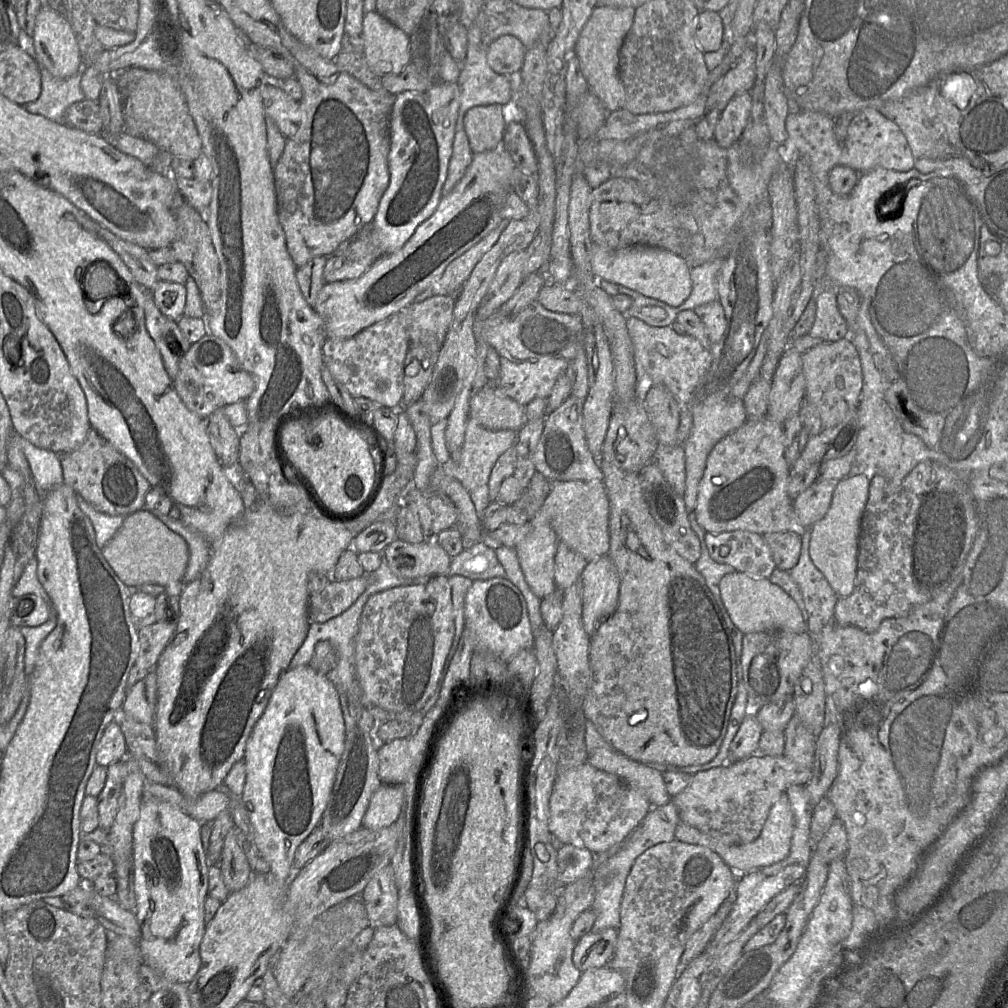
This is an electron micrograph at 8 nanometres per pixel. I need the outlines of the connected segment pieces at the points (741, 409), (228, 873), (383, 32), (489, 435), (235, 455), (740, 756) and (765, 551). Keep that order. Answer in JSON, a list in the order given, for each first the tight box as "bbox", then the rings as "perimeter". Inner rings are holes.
[{"bbox":[682,399,747,514],"perimeter":[[[709,399],[690,406],[692,427],[688,437],[682,443],[686,464],[686,485],[683,494],[688,514],[695,510],[698,487],[704,475],[707,458],[714,446],[725,436],[740,428],[747,420],[746,407],[742,399]]]},{"bbox":[219,827,254,893],"perimeter":[[[233,827],[226,835],[219,862],[223,881],[230,893],[244,888],[254,874],[238,845],[236,828]]]},{"bbox":[363,11,410,76],"perimeter":[[[377,11],[364,13],[363,54],[378,76],[399,74],[410,62],[409,36]]]},{"bbox":[442,417,517,492],"perimeter":[[[470,417],[466,425],[460,460],[455,462],[450,458],[442,466],[447,474],[457,479],[468,492],[471,492],[479,486],[487,486],[497,459],[514,446],[516,439],[517,432],[514,430],[489,430]]]},{"bbox":[207,408,240,469],"perimeter":[[[222,408],[207,418],[211,444],[224,469],[240,466],[240,431],[233,427]]]},{"bbox":[729,710,763,762],"perimeter":[[[753,710],[744,717],[740,728],[733,739],[729,759],[736,762],[754,756],[759,750],[759,740],[763,729]]]},{"bbox":[705,531,776,579],"perimeter":[[[748,531],[707,533],[705,543],[714,561],[727,564],[745,575],[768,579],[776,568],[772,553],[763,535]]]}]

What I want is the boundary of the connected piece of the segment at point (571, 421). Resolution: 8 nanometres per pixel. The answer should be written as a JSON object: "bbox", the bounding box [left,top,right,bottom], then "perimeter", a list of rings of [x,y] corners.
{"bbox":[533,395,603,482],"perimeter":[[[570,395],[557,409],[547,414],[533,455],[537,472],[550,481],[603,482],[598,460],[589,451],[583,428],[583,401]]]}

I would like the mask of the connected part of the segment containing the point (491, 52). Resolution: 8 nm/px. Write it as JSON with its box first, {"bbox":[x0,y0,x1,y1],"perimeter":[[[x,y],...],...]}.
{"bbox":[487,34,526,76],"perimeter":[[[504,34],[493,40],[487,50],[487,63],[497,73],[510,76],[522,67],[526,48],[513,35]]]}

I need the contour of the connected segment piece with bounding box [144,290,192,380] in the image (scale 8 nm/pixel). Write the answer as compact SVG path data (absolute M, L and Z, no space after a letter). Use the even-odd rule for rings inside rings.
M149 290L145 294L144 313L147 331L162 356L167 373L174 380L180 361L192 344L180 330L177 321L159 310Z

